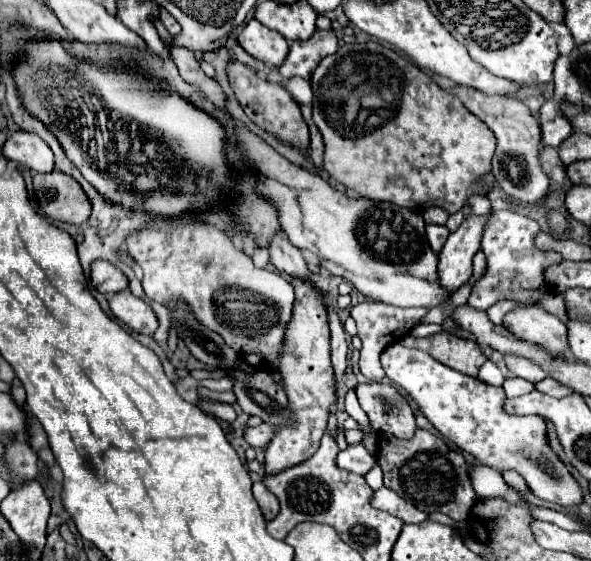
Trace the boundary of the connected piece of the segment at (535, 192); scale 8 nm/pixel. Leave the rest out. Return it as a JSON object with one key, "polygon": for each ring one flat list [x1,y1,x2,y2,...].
{"polygon":[[459,86,455,94,479,120,483,120,495,132,497,150,493,156,493,174,497,184,505,190,505,194,509,194,515,200,531,204,541,200,549,188,549,178,543,174,537,160,537,152,541,146,541,132,537,126,537,118,529,112,529,108,519,100,507,96,487,96,467,86]]}

